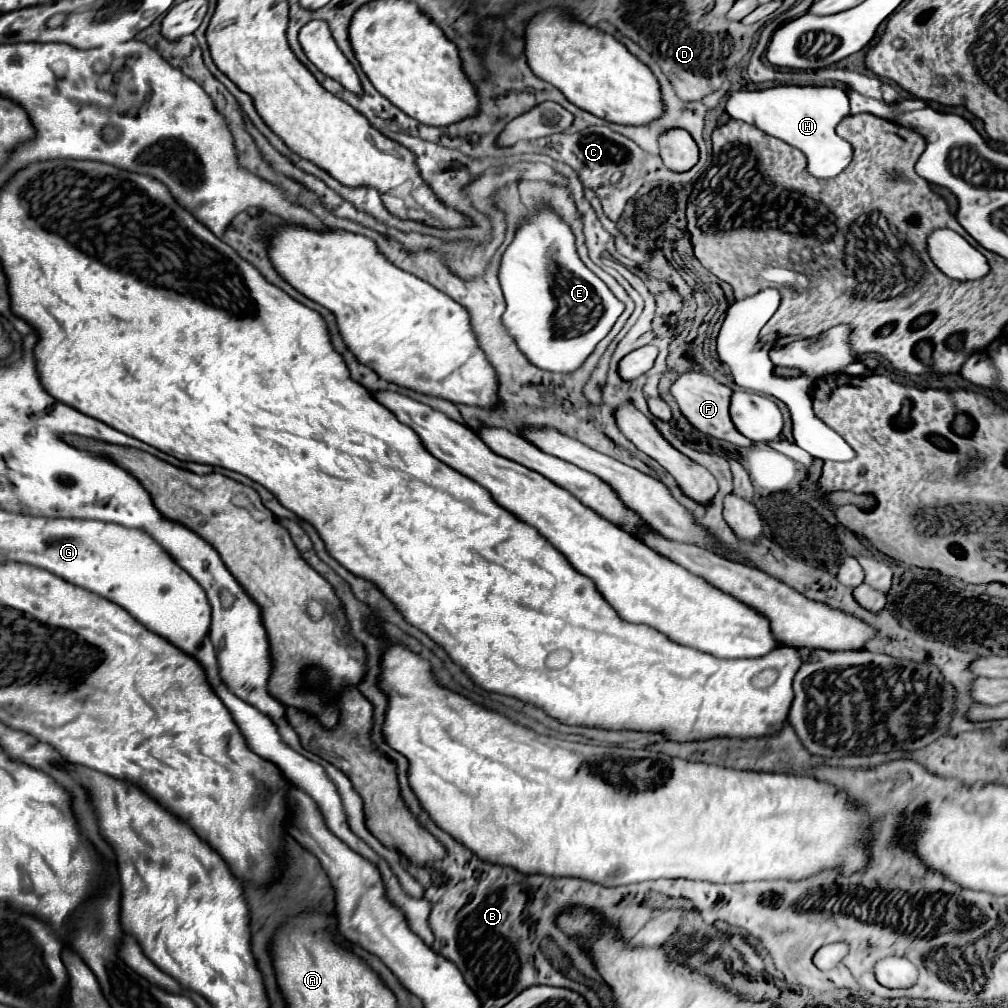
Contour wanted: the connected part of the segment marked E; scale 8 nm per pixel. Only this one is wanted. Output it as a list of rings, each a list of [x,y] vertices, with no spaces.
[[[547,202],[541,204],[541,206],[537,206],[535,210],[529,210],[529,212],[521,218],[521,222],[519,222],[519,226],[517,226],[517,230],[515,230],[513,242],[511,242],[511,244],[507,246],[507,250],[503,252],[501,268],[499,268],[499,282],[501,282],[501,288],[503,288],[505,300],[507,300],[507,310],[505,310],[505,314],[503,314],[503,324],[505,324],[505,328],[507,328],[507,332],[515,338],[519,350],[529,358],[531,364],[535,364],[537,368],[549,370],[549,372],[573,372],[573,370],[577,370],[577,368],[583,364],[583,360],[593,352],[593,348],[609,334],[611,326],[615,324],[615,320],[617,320],[617,318],[621,316],[621,312],[625,310],[623,302],[615,298],[615,294],[607,288],[607,284],[605,284],[603,280],[599,280],[599,278],[581,262],[581,258],[579,258],[579,254],[577,254],[577,248],[575,248],[575,236],[573,236],[573,232],[571,232],[571,226],[569,226]]]

